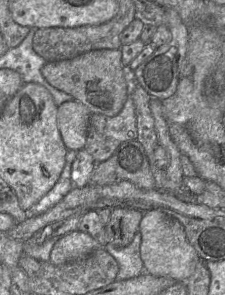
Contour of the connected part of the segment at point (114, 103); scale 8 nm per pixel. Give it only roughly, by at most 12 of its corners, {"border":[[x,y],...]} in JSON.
{"border":[[120,49],[47,62],[46,82],[91,114],[116,116],[130,95]]}

